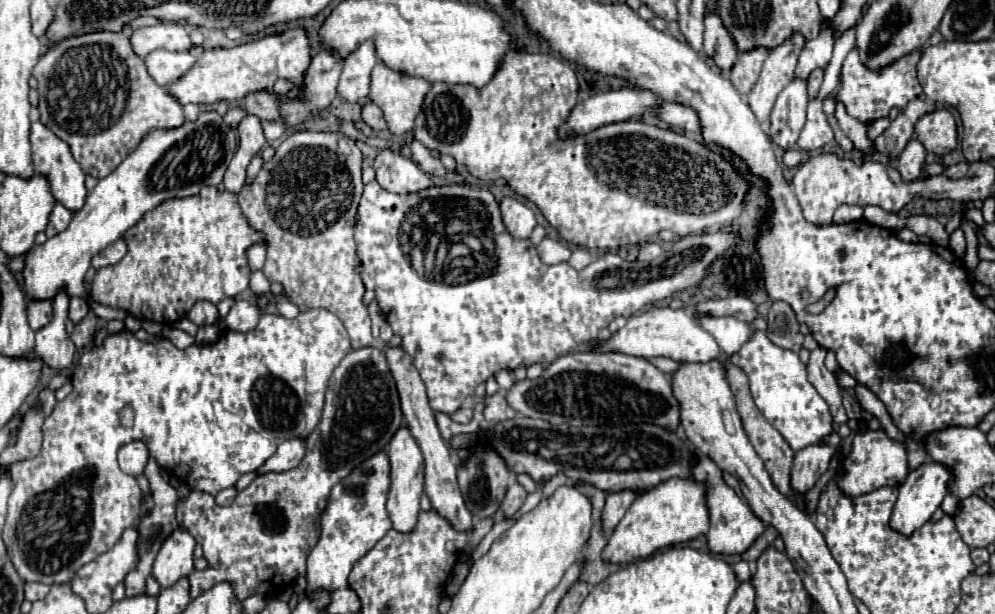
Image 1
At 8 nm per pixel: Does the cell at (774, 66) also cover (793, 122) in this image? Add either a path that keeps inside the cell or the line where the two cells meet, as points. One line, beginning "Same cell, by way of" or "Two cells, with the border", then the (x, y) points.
Two cells, with the border (767, 129), (779, 93), (782, 93), (783, 89), (796, 76)

